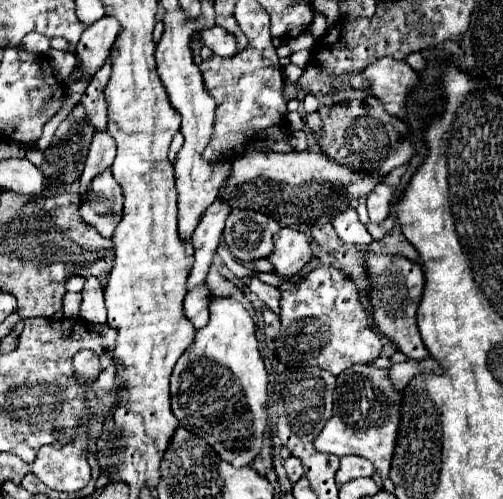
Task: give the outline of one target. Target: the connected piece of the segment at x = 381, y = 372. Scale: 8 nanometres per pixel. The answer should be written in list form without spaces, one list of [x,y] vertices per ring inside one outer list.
[[[353,365],[337,377],[335,387],[335,409],[333,417],[327,421],[323,431],[315,437],[313,445],[321,453],[359,455],[369,459],[377,473],[385,479],[389,475],[389,465],[393,457],[397,427],[399,427],[399,405],[401,395],[391,387],[387,369],[377,369],[373,365]]]

